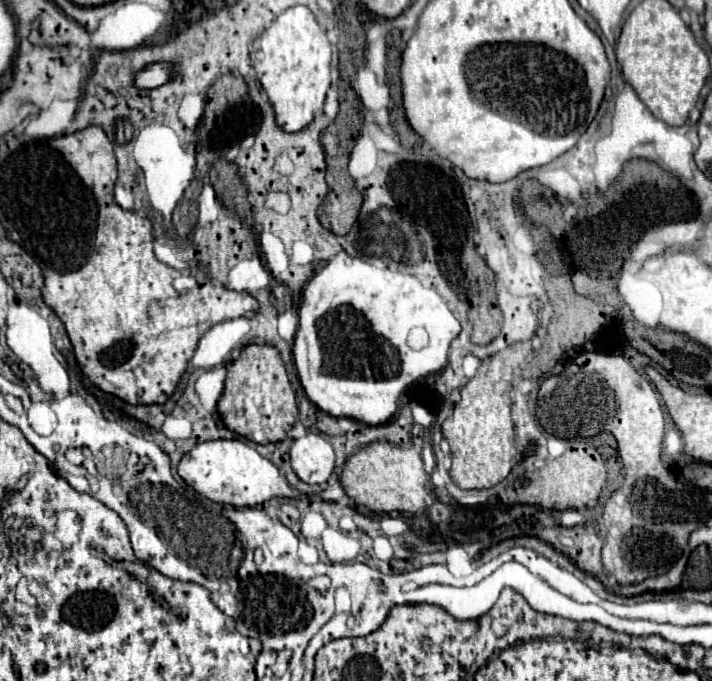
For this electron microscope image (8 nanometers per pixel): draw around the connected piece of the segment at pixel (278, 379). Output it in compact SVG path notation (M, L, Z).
M250 344L242 350L242 356L228 366L218 412L228 430L256 444L274 444L288 436L298 418L298 408L284 362L274 346Z

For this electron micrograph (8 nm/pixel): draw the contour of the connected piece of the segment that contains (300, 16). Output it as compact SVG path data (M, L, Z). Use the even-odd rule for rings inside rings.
M292 6L282 12L272 26L254 40L250 56L256 76L274 106L278 126L286 132L298 132L308 126L314 114L322 110L330 86L332 60L332 46L312 10L308 6Z

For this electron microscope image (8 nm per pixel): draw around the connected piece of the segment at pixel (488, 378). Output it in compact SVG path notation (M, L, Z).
M514 348L502 350L486 360L482 360L474 378L460 390L462 398L454 406L450 418L442 424L442 434L452 448L452 468L450 478L456 486L464 490L472 488L492 488L502 482L512 468L518 464L516 440L510 418L510 392L512 392L512 374L514 366L510 364Z

